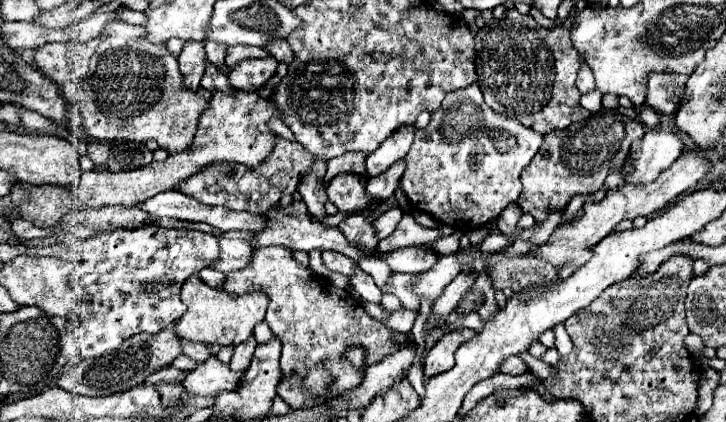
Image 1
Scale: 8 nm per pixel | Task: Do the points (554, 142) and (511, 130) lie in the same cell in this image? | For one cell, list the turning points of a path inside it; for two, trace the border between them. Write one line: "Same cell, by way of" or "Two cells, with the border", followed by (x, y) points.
Two cells, with the border (515, 203), (522, 191), (521, 173), (528, 167), (528, 164), (531, 164), (536, 152), (539, 152), (540, 146), (544, 141), (544, 135)

